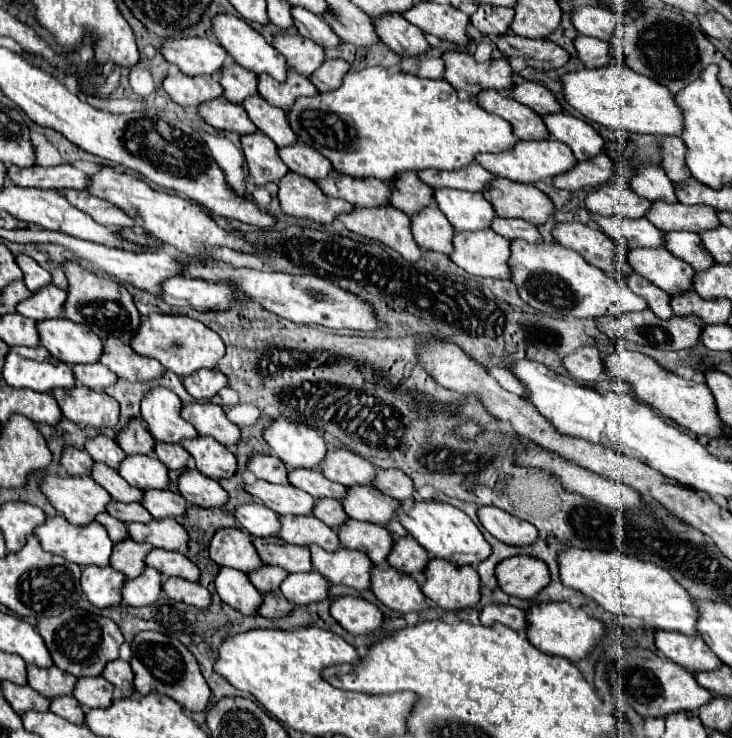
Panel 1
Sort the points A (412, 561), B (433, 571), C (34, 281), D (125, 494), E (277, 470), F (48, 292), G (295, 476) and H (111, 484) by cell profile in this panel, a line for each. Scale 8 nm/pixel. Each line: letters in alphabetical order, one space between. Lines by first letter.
A
B
C
D H
E
F
G

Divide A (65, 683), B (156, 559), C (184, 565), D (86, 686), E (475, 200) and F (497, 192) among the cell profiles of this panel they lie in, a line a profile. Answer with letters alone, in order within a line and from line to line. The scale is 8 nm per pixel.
A
B C
D
E
F

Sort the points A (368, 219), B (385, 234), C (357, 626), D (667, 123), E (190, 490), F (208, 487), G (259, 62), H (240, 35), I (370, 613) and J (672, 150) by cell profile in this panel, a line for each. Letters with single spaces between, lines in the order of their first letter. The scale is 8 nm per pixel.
A B
C I
D
E F
G H
J

